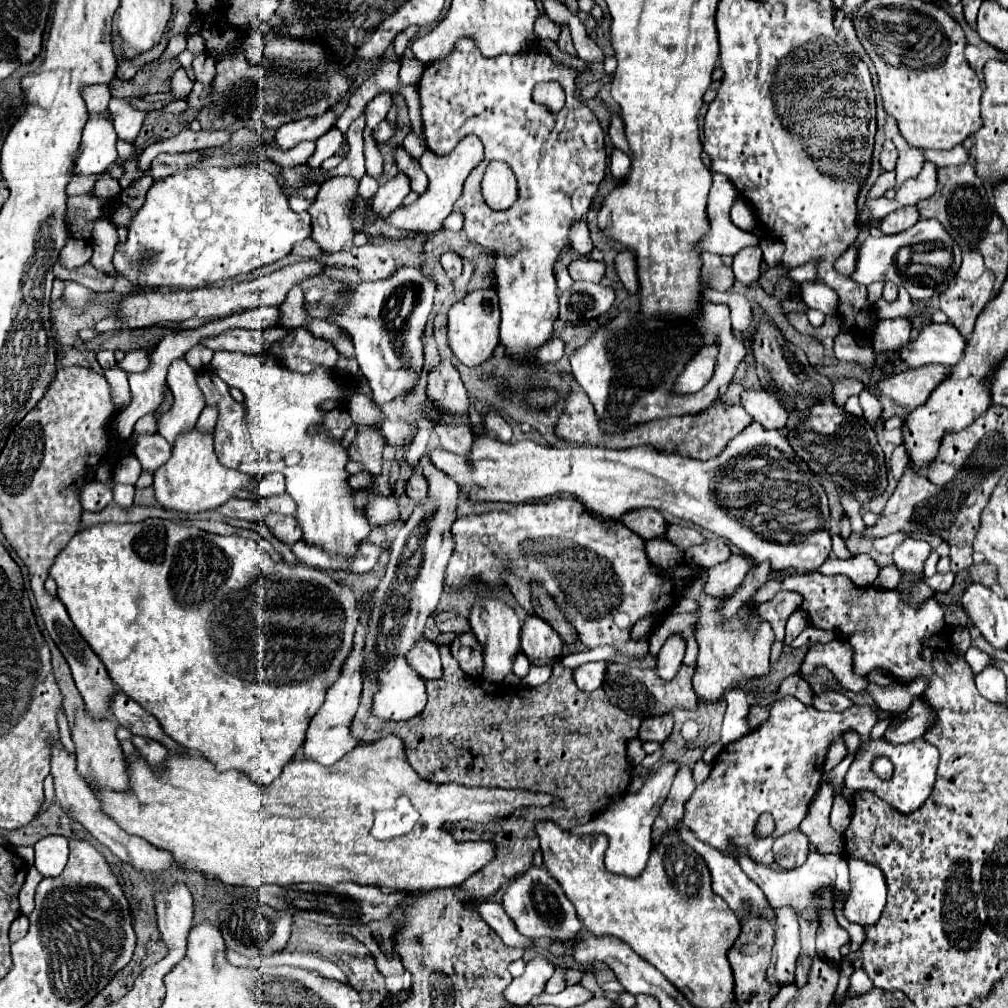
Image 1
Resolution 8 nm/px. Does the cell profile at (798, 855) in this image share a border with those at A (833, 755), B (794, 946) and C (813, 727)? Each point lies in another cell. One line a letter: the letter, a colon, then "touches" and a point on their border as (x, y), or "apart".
A: apart
B: apart
C: touches (780, 836)

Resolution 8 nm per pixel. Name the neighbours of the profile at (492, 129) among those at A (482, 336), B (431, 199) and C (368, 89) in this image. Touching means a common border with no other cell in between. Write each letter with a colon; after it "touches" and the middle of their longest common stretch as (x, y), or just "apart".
A: touches (499, 313)
B: touches (472, 168)
C: touches (419, 110)

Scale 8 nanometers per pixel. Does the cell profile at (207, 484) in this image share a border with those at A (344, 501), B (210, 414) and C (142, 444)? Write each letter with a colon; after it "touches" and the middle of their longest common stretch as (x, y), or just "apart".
A: touches (244, 473)
B: touches (204, 431)
C: touches (166, 460)

